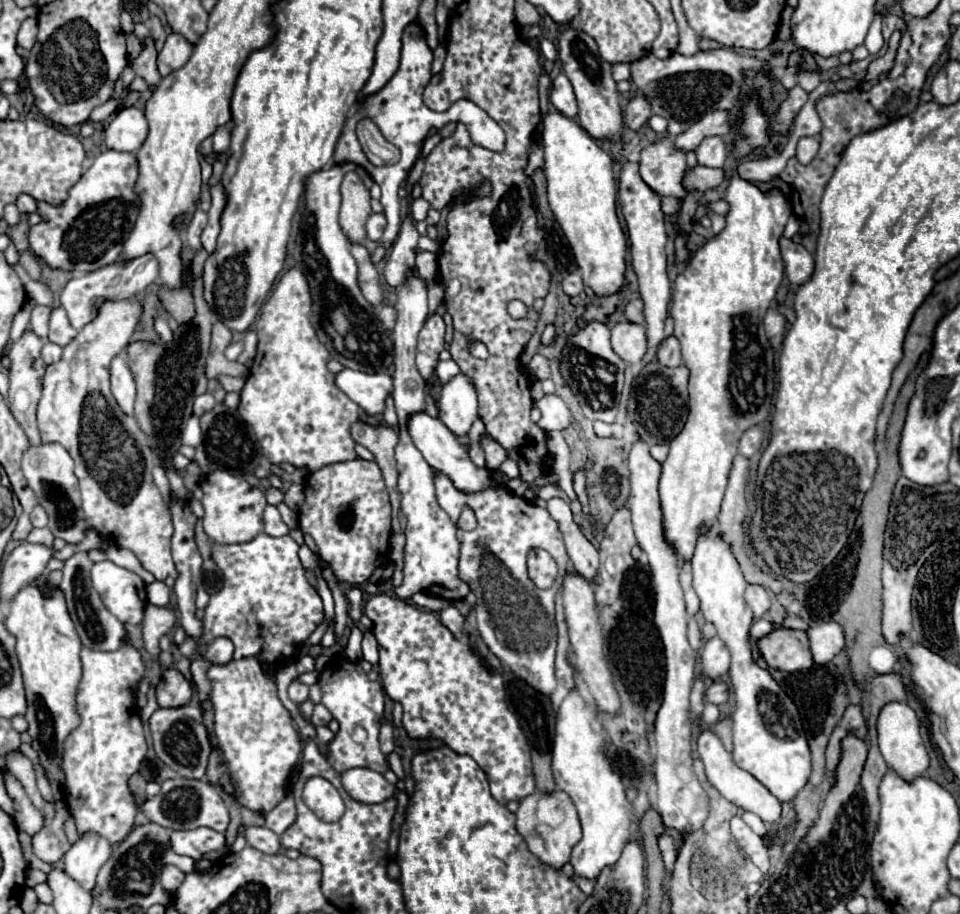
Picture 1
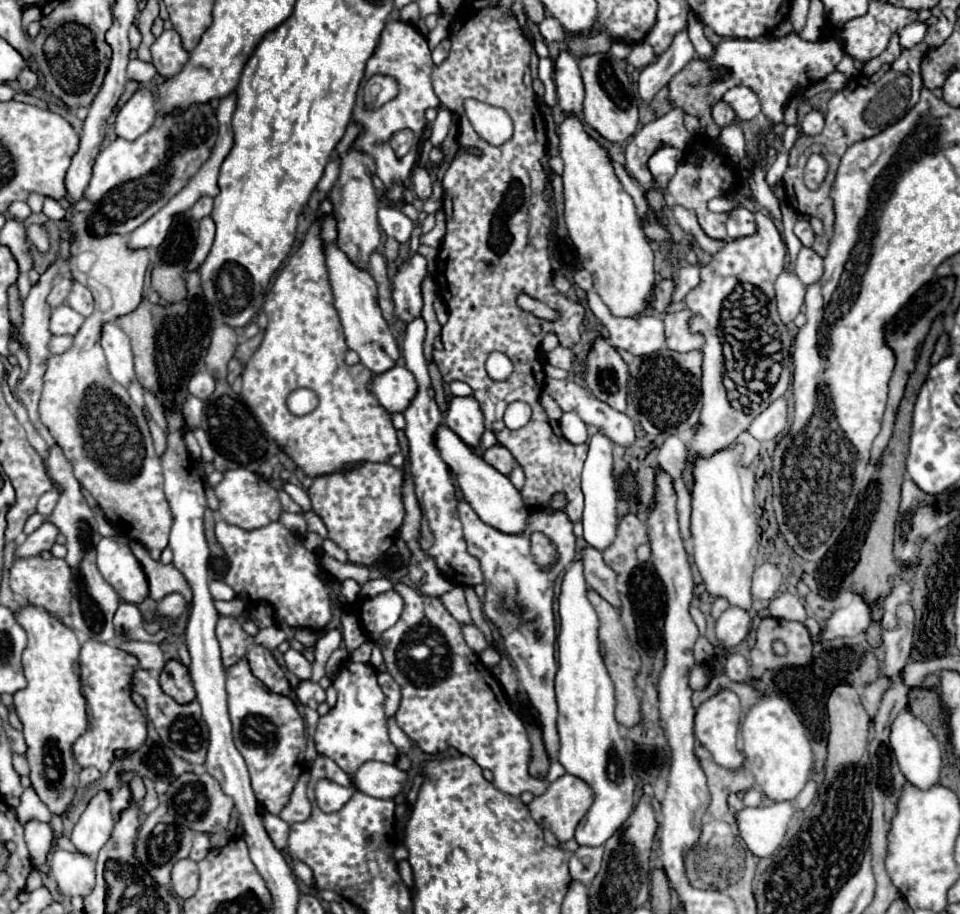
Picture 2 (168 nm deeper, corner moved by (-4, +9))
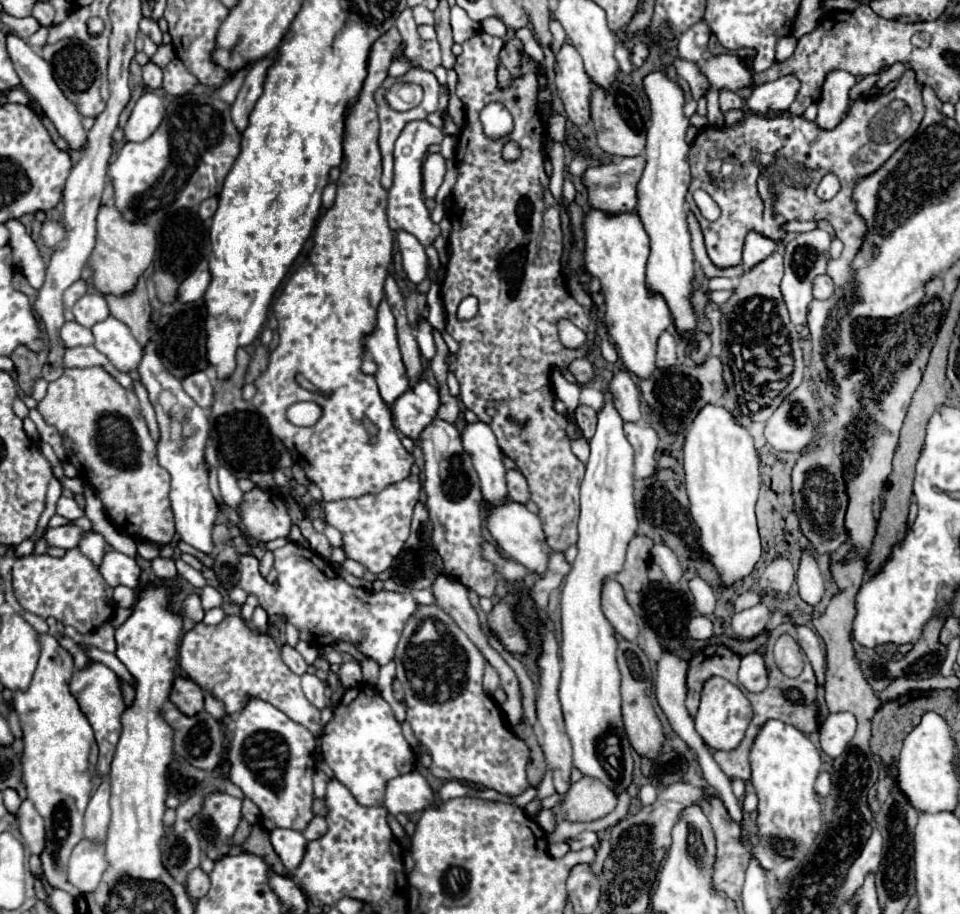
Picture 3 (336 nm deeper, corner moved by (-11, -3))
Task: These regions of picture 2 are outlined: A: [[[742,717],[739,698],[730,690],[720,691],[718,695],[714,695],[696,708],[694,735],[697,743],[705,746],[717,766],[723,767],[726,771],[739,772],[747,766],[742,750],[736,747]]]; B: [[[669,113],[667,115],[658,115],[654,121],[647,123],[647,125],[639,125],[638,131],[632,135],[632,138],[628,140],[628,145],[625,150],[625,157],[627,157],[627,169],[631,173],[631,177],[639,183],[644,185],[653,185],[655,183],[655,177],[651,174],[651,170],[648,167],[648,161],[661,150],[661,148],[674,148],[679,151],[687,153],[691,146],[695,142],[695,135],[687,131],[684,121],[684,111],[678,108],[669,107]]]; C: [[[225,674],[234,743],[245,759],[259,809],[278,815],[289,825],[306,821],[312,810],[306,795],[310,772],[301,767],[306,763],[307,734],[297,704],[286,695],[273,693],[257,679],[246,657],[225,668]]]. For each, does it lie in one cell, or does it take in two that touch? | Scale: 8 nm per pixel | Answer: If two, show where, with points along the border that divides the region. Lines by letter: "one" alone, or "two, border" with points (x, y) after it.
A: one
B: one
C: two, border (306, 768), (298, 776), (288, 801), (278, 814)

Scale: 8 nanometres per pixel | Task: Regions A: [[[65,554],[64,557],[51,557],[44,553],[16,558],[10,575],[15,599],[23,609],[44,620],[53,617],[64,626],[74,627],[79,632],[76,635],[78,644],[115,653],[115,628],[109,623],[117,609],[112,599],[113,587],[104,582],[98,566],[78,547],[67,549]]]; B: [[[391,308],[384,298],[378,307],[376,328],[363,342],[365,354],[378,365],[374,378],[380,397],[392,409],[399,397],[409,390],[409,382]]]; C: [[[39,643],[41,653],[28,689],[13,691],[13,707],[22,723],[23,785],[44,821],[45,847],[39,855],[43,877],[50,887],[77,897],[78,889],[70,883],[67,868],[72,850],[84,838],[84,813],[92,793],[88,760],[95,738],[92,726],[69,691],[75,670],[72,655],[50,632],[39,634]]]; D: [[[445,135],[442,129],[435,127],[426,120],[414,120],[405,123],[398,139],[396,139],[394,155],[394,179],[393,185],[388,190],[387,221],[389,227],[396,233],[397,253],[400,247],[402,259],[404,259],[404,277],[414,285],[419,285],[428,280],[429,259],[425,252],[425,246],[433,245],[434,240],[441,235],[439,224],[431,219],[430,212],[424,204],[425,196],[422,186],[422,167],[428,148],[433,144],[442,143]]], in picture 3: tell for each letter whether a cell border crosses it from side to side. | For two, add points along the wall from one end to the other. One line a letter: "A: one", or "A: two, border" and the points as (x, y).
A: two, border (108, 622), (104, 622), (91, 632), (79, 633)
B: one
C: one
D: two, border (396, 233), (400, 229), (406, 230), (424, 246)

